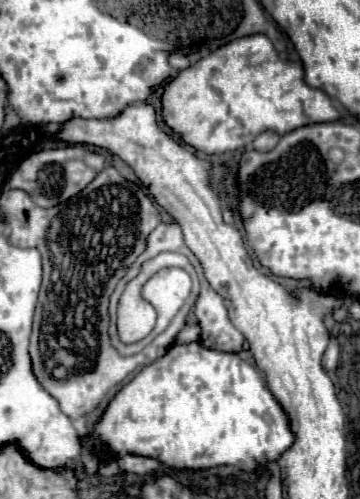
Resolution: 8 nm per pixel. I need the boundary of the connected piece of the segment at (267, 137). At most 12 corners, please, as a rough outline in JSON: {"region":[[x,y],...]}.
{"region":[[264,131],[254,139],[256,151],[270,151],[280,139],[274,131]]}

